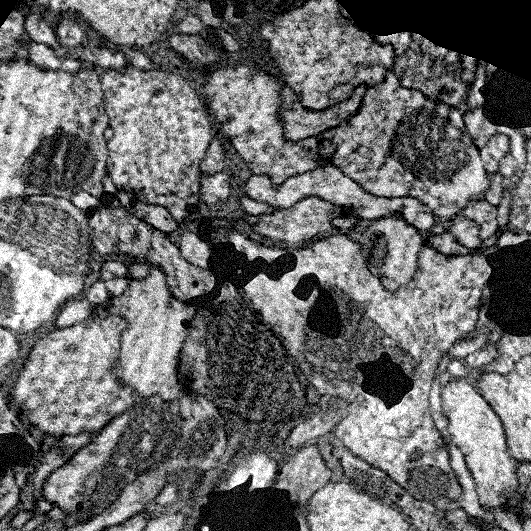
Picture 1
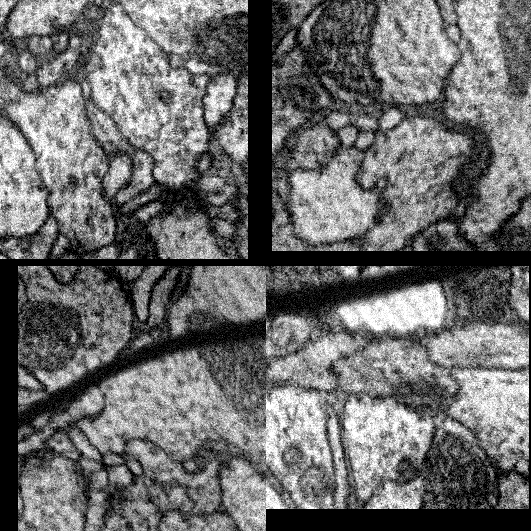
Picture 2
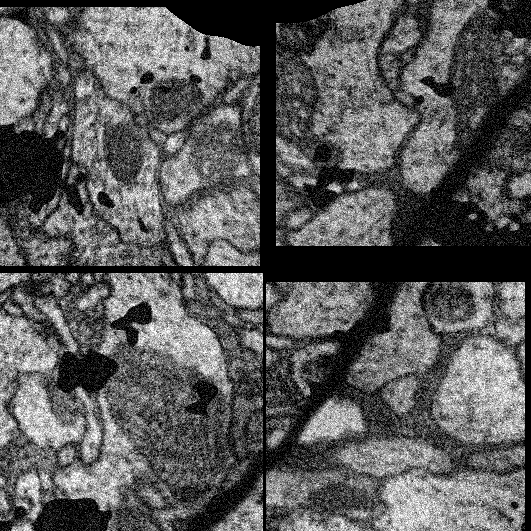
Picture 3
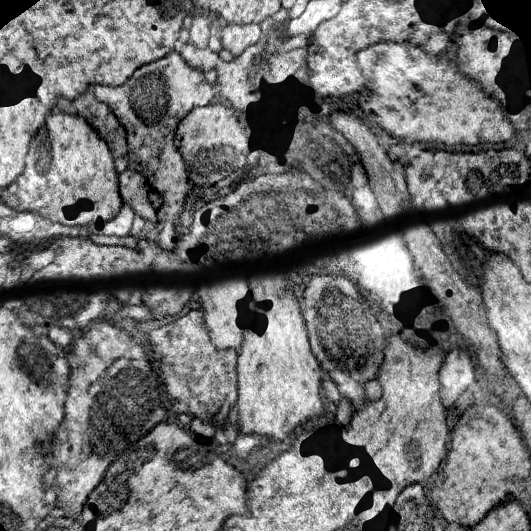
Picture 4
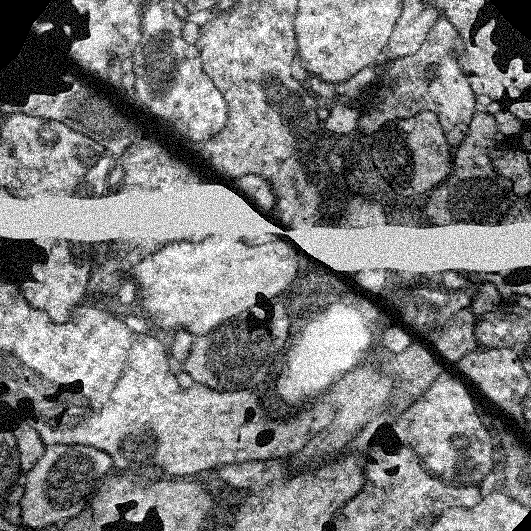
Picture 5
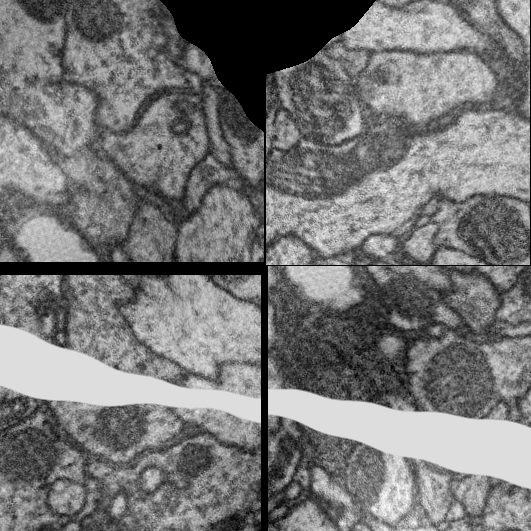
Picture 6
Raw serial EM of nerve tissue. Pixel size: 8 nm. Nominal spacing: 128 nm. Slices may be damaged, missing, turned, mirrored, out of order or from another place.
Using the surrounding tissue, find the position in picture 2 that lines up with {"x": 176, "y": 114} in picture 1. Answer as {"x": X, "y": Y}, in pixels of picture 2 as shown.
{"x": 116, "y": 101}

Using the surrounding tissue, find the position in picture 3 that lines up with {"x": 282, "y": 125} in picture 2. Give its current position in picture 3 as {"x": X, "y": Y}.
{"x": 196, "y": 195}

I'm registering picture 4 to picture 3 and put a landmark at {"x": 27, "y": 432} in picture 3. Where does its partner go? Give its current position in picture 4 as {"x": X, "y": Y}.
{"x": 225, "y": 112}

